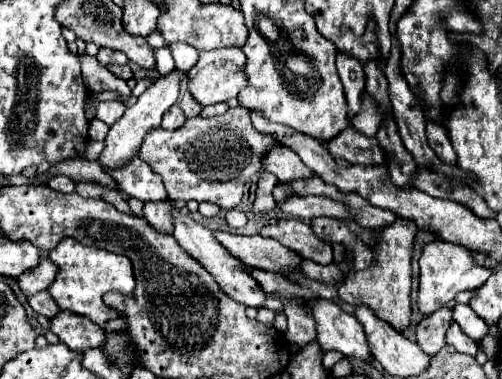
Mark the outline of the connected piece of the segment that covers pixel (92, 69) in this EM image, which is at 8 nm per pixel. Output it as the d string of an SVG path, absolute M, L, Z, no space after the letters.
M78 55L78 59L82 65L82 75L88 90L91 92L116 91L122 97L122 103L130 99L130 87L126 85L126 81L112 75L104 65L98 63L96 57Z

